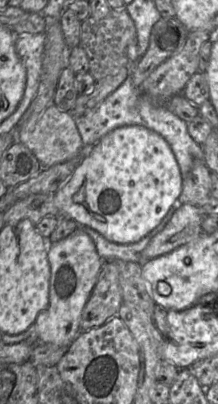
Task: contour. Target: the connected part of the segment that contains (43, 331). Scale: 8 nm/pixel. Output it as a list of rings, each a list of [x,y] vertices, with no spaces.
[[[78,229],[65,239],[51,243],[47,258],[51,270],[50,298],[47,309],[38,315],[35,322],[39,343],[69,347],[81,332],[82,312],[98,281],[104,261],[91,237]]]

